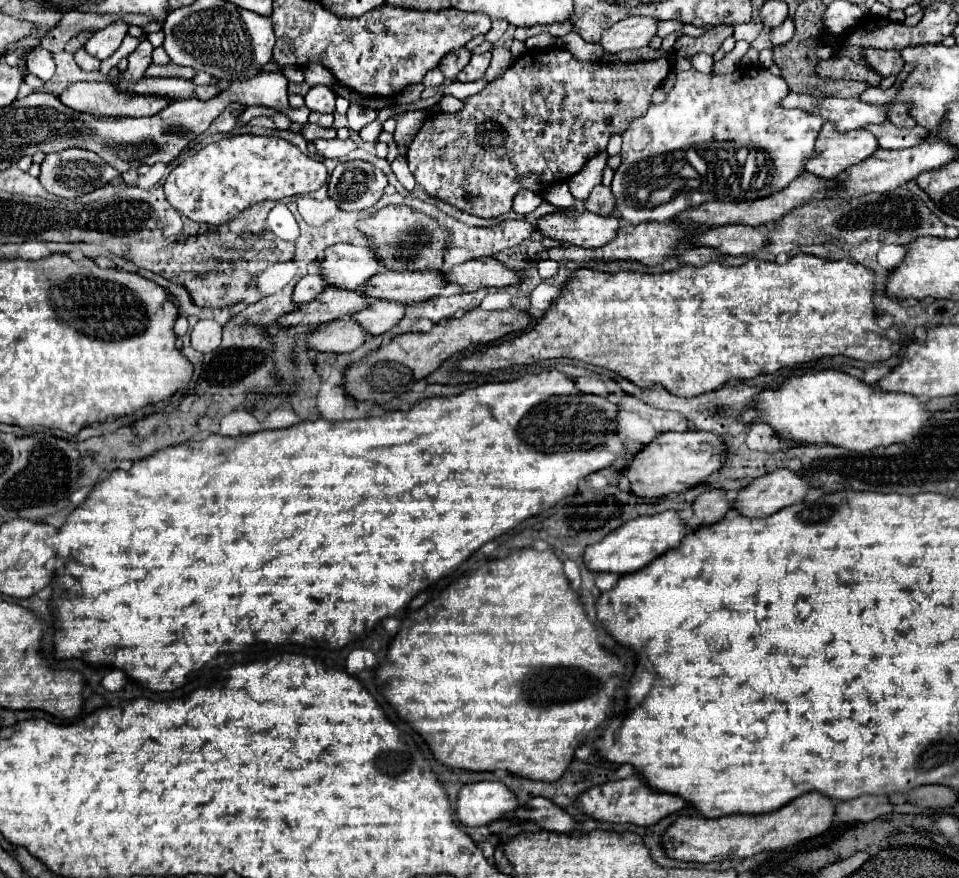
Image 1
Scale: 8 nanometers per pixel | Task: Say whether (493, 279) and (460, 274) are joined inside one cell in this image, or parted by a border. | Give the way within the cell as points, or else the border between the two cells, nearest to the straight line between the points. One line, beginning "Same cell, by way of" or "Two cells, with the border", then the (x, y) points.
Same cell, by way of (477, 275)

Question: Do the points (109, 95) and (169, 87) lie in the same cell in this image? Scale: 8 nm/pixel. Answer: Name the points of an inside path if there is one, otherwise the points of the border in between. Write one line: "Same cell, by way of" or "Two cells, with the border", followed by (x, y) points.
Two cells, with the border (134, 93), (162, 96), (171, 99), (172, 101)

